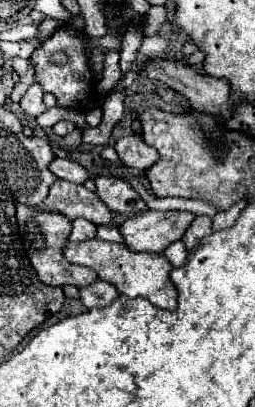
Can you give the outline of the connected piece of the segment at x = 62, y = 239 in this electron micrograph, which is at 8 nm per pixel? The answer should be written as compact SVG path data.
M16 205L16 219L18 219L26 255L30 259L32 267L36 269L40 281L44 281L44 285L52 285L52 287L74 285L74 287L82 289L82 287L88 287L98 281L98 275L92 269L72 265L62 255L62 249L68 243L68 235L72 231L70 219L64 219L64 215L56 215L56 213L42 213L36 207L28 207L28 205Z

